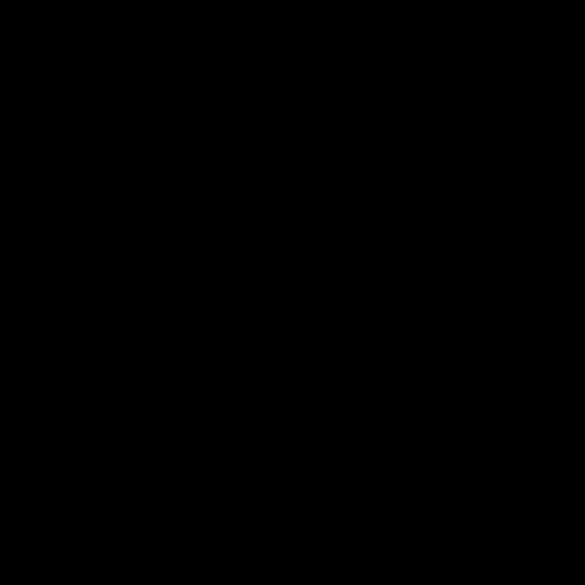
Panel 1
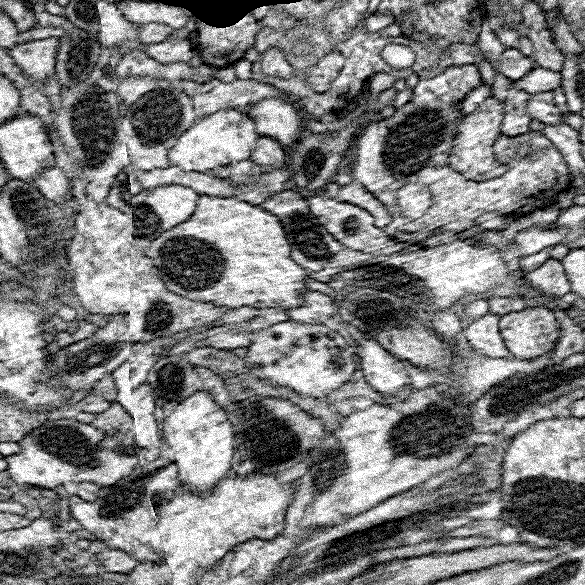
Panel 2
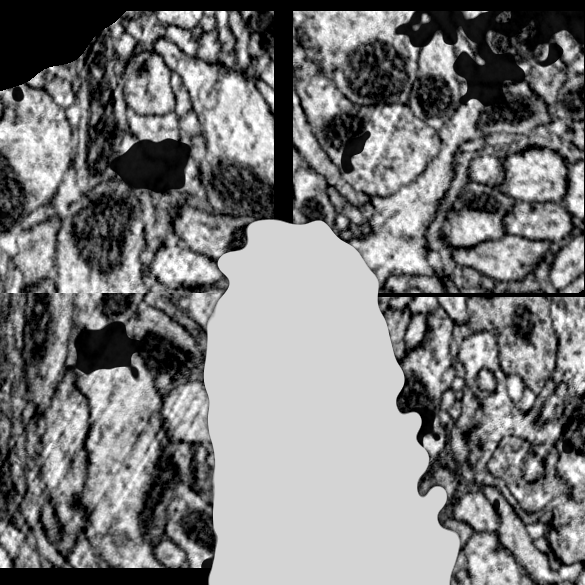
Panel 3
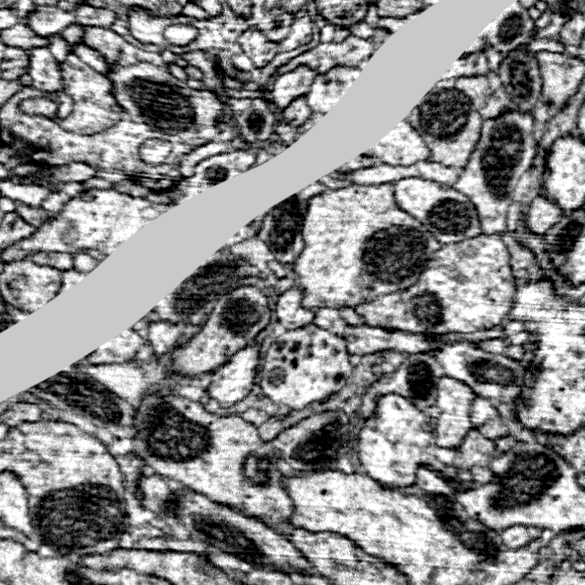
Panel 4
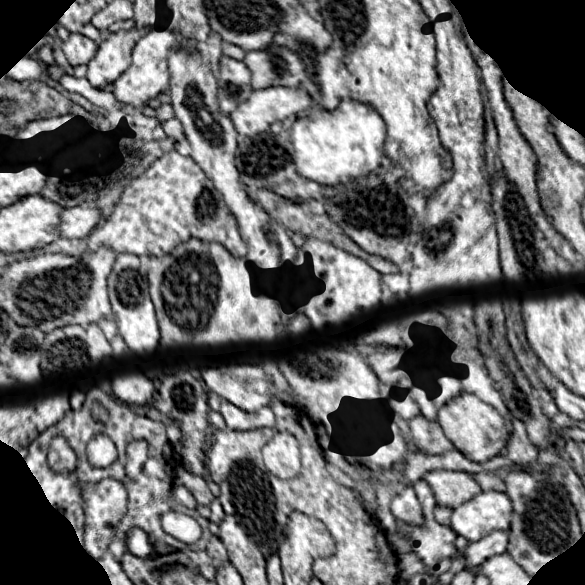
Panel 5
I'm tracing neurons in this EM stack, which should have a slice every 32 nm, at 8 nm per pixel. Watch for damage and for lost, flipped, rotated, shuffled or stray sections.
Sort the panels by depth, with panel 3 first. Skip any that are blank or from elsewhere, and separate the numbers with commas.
3, 4, 2, 5

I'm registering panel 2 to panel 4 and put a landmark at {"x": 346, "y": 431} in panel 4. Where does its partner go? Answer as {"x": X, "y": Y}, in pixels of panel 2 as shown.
{"x": 247, "y": 423}

